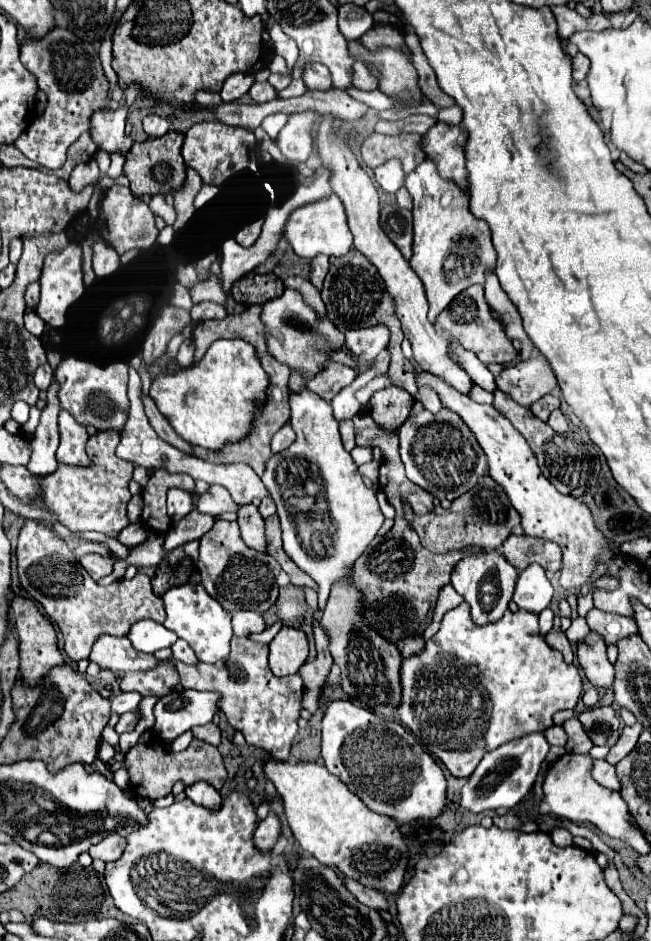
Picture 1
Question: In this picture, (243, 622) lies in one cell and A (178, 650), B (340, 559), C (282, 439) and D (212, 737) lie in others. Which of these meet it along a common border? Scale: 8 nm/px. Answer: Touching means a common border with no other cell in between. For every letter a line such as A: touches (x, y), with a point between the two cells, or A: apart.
A: apart
B: apart
C: apart
D: apart

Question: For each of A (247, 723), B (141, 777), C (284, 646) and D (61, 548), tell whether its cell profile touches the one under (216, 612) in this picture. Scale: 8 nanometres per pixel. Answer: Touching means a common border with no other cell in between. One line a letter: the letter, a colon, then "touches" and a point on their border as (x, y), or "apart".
A: touches (221, 659)
B: apart
C: apart
D: touches (164, 608)

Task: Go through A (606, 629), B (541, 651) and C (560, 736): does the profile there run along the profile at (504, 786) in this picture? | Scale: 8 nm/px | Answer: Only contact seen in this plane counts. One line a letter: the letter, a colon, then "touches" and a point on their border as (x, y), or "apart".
A: apart
B: touches (501, 745)
C: touches (547, 739)

